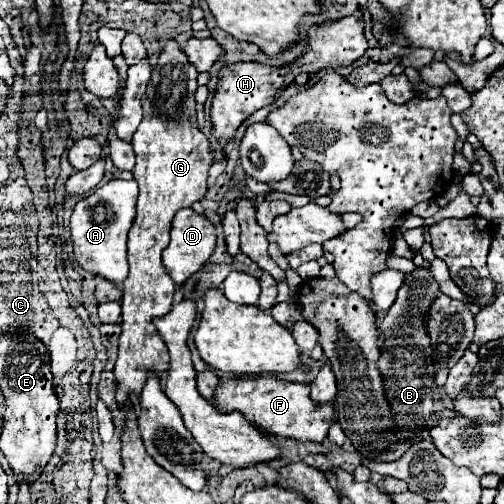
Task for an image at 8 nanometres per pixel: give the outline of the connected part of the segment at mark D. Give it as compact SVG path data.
M181 209L171 223L171 241L163 251L163 265L169 277L179 285L185 283L193 273L197 273L203 267L203 263L211 257L213 249L215 249L215 227L211 225L211 221L195 213L193 209Z

